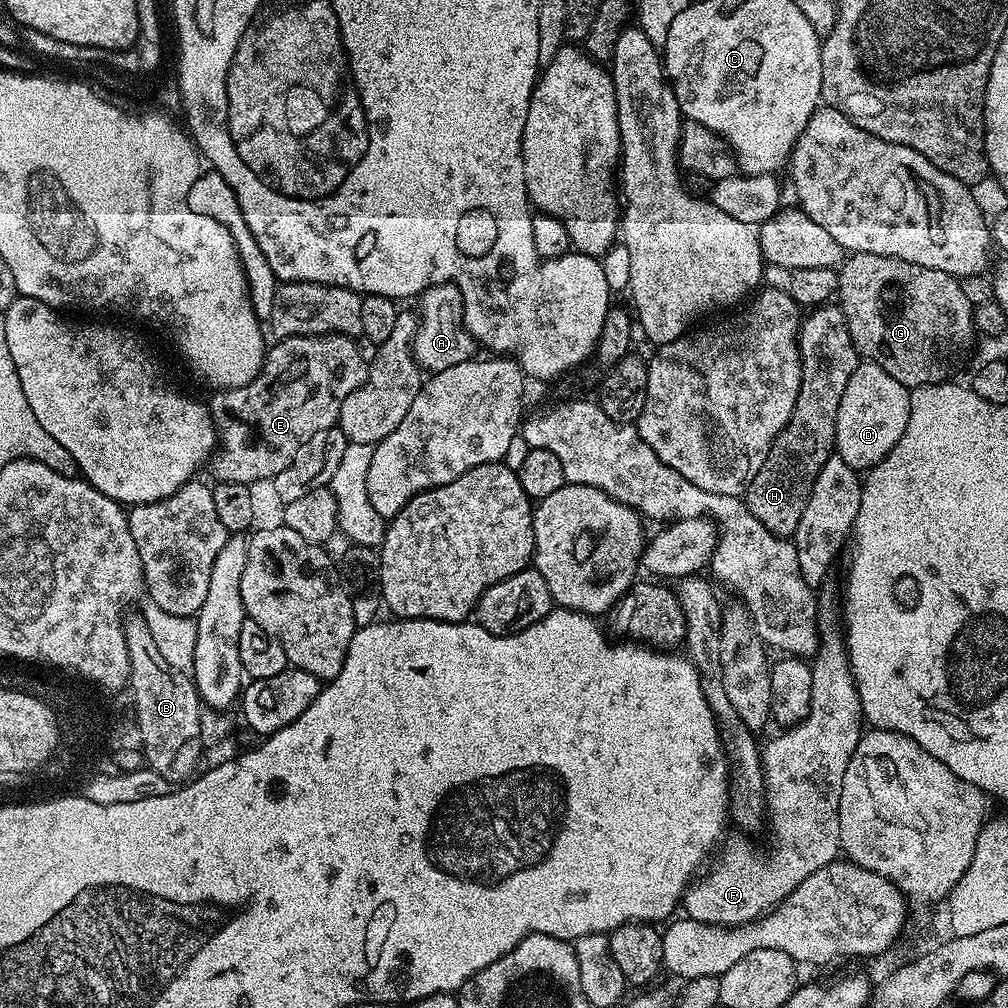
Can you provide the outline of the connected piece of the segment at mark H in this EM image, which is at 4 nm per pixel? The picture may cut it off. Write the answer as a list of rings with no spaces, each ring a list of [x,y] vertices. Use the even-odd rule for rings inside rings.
[[[821,306],[809,311],[803,317],[798,343],[802,366],[798,402],[794,402],[790,422],[774,438],[762,470],[754,474],[746,487],[746,503],[754,518],[761,520],[775,536],[785,538],[795,537],[798,522],[802,522],[802,510],[806,510],[808,489],[814,486],[822,466],[834,454],[842,390],[846,390],[846,382],[858,363],[858,353],[839,306]]]

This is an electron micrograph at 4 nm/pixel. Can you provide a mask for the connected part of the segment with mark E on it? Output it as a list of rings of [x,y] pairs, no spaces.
[[[285,336],[273,348],[271,345],[267,349],[264,364],[250,383],[213,395],[216,397],[210,407],[210,420],[222,449],[211,461],[212,472],[217,476],[215,479],[249,486],[255,485],[255,480],[271,481],[272,477],[282,474],[290,462],[294,462],[294,454],[298,454],[314,434],[337,427],[342,402],[346,402],[346,398],[354,394],[354,390],[358,390],[368,377],[369,361],[366,356],[364,360],[356,344],[359,343],[350,336]]]

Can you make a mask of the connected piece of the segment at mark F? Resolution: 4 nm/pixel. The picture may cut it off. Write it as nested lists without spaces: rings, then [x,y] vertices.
[[[821,591],[818,596],[818,607],[820,609],[820,651],[816,653],[811,661],[812,669],[812,685],[810,686],[810,710],[808,717],[799,720],[793,728],[783,729],[768,745],[762,748],[762,763],[764,772],[764,795],[767,796],[767,827],[772,828],[772,848],[773,852],[769,854],[768,861],[765,862],[760,856],[752,856],[751,839],[740,838],[742,840],[732,840],[728,845],[725,843],[719,849],[720,857],[711,864],[707,869],[708,876],[701,875],[689,887],[688,891],[683,893],[682,908],[685,908],[687,919],[697,920],[703,924],[714,924],[717,928],[738,928],[746,924],[751,924],[753,920],[759,920],[765,912],[769,911],[773,906],[785,900],[794,890],[798,890],[798,886],[802,886],[802,882],[806,882],[806,878],[810,878],[810,874],[814,874],[814,870],[822,870],[822,866],[832,864],[841,855],[840,846],[840,829],[842,827],[842,805],[844,803],[844,779],[846,778],[846,768],[850,766],[850,758],[854,754],[854,750],[858,746],[862,735],[862,729],[865,727],[866,721],[864,711],[860,709],[860,695],[856,689],[856,679],[852,677],[852,668],[848,665],[848,649],[844,646],[845,633],[842,631],[842,612],[838,607],[838,600],[831,596],[830,593]]]

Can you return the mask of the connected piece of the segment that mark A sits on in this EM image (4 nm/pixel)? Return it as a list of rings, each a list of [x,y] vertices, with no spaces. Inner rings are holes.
[[[435,284],[418,297],[418,323],[412,335],[412,353],[425,373],[441,372],[477,355],[477,341],[464,326],[464,299],[455,284]]]

